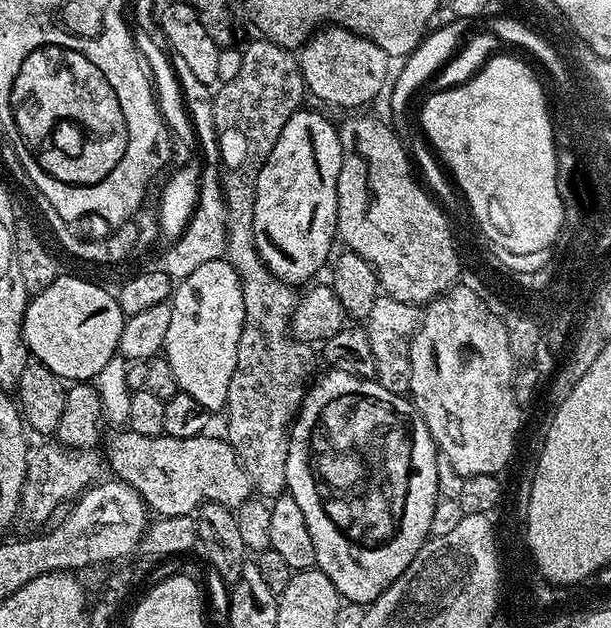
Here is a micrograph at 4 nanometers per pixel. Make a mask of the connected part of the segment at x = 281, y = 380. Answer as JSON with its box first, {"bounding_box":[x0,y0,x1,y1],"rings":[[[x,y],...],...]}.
{"bounding_box":[211,38,317,498],"rings":[[[255,38],[248,48],[242,49],[241,71],[237,78],[222,81],[211,100],[215,134],[219,138],[219,182],[223,186],[223,203],[227,217],[227,250],[225,258],[237,270],[239,281],[243,287],[245,302],[245,318],[241,338],[237,342],[237,366],[233,366],[233,378],[229,378],[229,394],[227,395],[227,433],[225,439],[231,445],[237,458],[243,463],[244,470],[249,474],[254,491],[263,498],[274,498],[284,495],[287,486],[285,462],[291,439],[291,426],[299,415],[299,407],[307,394],[311,376],[311,363],[317,360],[310,343],[296,340],[291,334],[291,316],[295,313],[297,303],[296,289],[278,280],[261,262],[255,245],[253,234],[253,202],[257,174],[261,166],[269,158],[281,130],[285,130],[285,122],[294,112],[300,111],[299,104],[305,97],[303,75],[299,69],[296,53],[289,48],[283,48],[277,42]]]}

